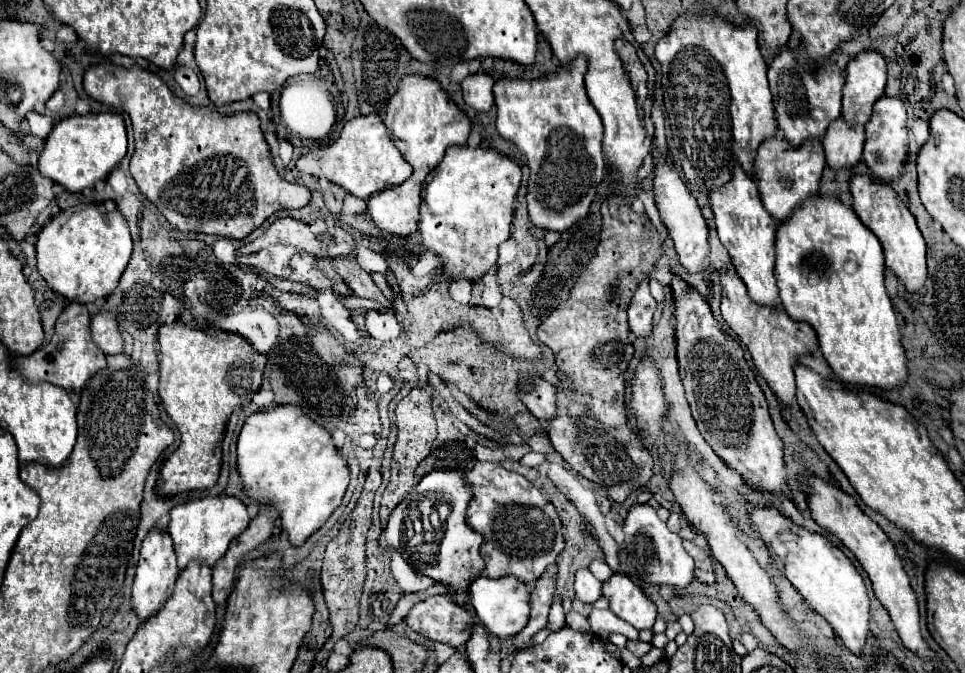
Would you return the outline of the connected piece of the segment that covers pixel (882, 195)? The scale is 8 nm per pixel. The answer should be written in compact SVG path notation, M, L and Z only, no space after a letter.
M853 176L851 178L851 196L853 196L853 210L859 220L879 238L881 246L885 246L885 264L887 268L903 282L909 294L921 290L927 282L927 262L925 262L925 240L915 224L913 214L909 214L903 200L897 192L887 186L871 180L869 176Z

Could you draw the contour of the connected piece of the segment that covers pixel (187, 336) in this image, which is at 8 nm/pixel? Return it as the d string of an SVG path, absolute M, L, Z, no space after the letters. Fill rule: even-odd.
M181 322L165 324L159 328L159 398L165 412L181 432L181 444L167 458L157 480L157 488L163 496L175 496L191 490L209 490L211 486L215 486L221 468L221 438L229 422L229 416L235 408L243 406L245 402L251 402L253 394L261 386L265 362L265 356L255 352L253 346L239 334L229 334L223 330L213 332L205 324L189 326Z

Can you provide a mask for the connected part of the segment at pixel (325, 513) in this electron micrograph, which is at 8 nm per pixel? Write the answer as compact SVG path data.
M275 406L271 410L255 412L245 420L237 440L237 470L243 480L243 492L279 514L281 530L287 532L291 546L305 544L305 540L327 522L333 510L341 504L349 484L347 464L333 446L331 436L297 406Z

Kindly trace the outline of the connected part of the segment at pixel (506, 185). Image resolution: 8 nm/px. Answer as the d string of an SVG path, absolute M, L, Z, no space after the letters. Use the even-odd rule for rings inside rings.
M449 148L425 184L419 218L421 244L443 262L443 276L451 282L479 282L499 260L499 244L509 240L513 202L521 184L521 168L507 156L485 148Z

